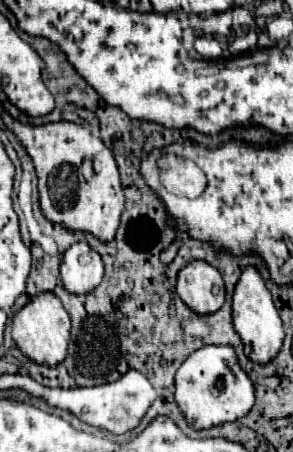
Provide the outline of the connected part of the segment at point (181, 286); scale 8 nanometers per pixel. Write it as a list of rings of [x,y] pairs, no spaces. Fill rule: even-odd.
[[[192,261],[178,273],[178,297],[198,315],[212,315],[224,305],[224,281],[206,261]]]

